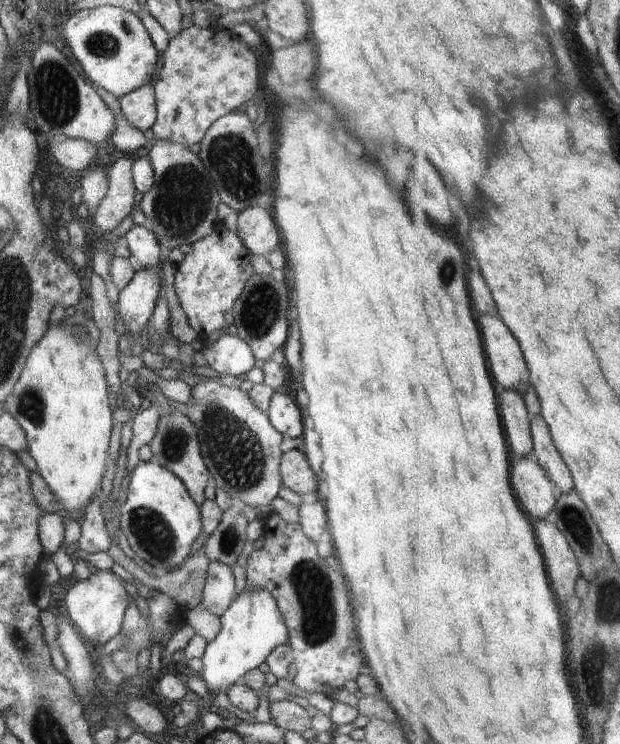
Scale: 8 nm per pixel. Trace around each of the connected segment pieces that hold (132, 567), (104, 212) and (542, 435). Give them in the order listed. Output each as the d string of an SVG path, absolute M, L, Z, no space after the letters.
M119 540L117 542L112 542L112 546L110 546L107 552L113 558L114 562L120 564L126 570L134 574L142 585L148 585L156 591L166 593L177 605L185 607L186 611L200 606L207 577L207 568L210 562L209 558L205 555L204 547L199 548L195 553L192 553L191 556L188 556L180 565L179 569L170 571L169 573L160 573L156 576L148 574L136 561L133 562L130 557L124 556L124 552L119 548Z
M120 156L107 172L107 193L92 217L105 233L113 231L126 216L133 212L134 194L137 193L131 173L133 161L133 156Z
M542 416L534 420L533 437L535 438L534 457L547 472L550 480L559 490L559 494L570 495L574 490L572 472L570 472L568 464L564 462L564 458L560 456L560 452L554 444L550 426Z

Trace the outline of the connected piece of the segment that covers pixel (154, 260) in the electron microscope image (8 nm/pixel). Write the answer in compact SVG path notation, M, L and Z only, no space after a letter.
M132 225L123 242L131 252L131 258L138 267L156 269L161 264L161 246L156 235L146 225Z

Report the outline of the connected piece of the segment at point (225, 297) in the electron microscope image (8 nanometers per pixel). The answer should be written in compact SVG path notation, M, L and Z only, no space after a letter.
M217 220L214 230L203 239L192 244L188 258L175 265L174 292L184 311L188 324L196 334L210 336L214 332L225 332L233 323L233 306L244 285L252 278L252 254L241 243L237 232L230 232L223 222Z

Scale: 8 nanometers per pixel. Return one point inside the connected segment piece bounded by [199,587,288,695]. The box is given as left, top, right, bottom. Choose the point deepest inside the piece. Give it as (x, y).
(252, 627)

